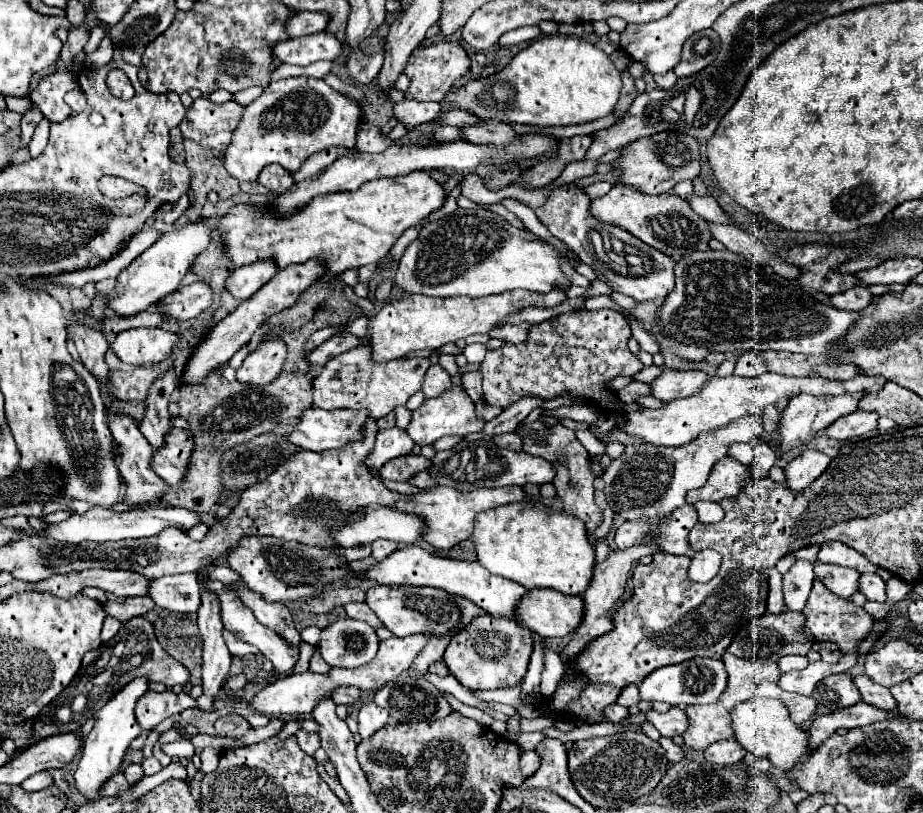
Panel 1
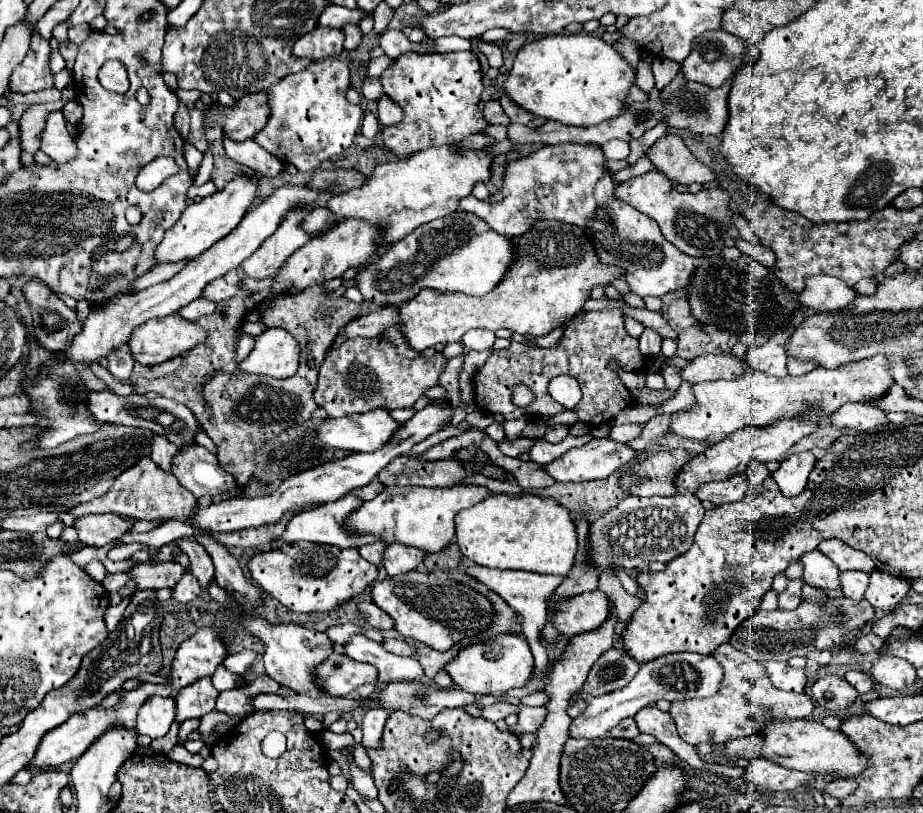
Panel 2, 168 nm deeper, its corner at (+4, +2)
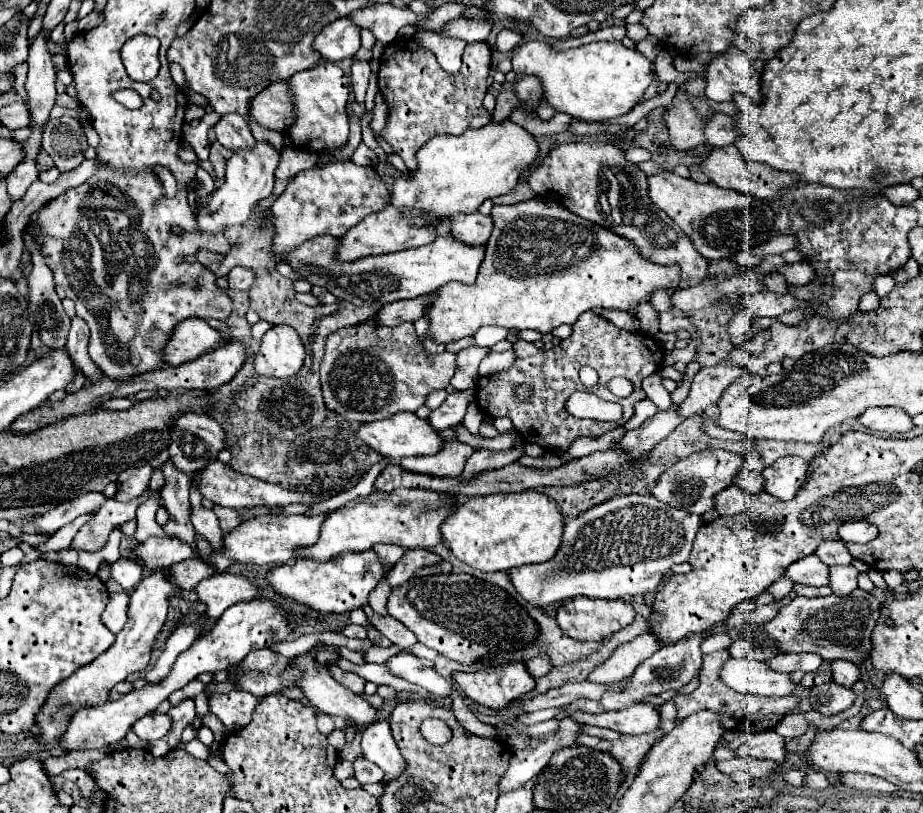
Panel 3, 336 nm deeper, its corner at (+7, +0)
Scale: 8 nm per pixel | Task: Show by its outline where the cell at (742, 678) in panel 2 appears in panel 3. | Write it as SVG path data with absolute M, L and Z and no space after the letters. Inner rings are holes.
M719 650L713 652L709 656L703 656L703 670L701 670L701 684L695 692L691 694L679 694L673 698L675 706L677 706L677 720L687 718L693 712L699 710L715 710L721 716L721 722L727 730L747 730L751 734L755 732L763 732L763 730L773 730L785 714L789 714L795 706L797 706L797 698L795 696L783 696L783 698L775 698L775 696L751 696L751 694L739 694L735 690L731 690L729 686L725 686L719 678L719 668L723 666L723 662L727 660L727 650Z

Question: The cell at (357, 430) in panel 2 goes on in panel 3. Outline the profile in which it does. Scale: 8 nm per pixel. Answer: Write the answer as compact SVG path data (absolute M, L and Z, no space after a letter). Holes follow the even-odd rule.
M399 412L387 420L377 420L377 422L369 422L363 424L357 432L357 436L369 444L373 450L381 452L387 458L399 460L403 456L429 456L429 454L437 454L445 440L439 436L439 430L433 430L433 426L429 426L427 420L419 418L417 414L411 412Z

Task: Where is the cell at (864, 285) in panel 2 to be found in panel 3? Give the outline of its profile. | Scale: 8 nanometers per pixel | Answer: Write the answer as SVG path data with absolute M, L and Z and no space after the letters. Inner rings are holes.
M871 292L871 294L865 294L865 296L861 298L859 310L861 310L861 312L871 312L871 310L877 310L877 306L879 306L879 296L877 296L875 292Z

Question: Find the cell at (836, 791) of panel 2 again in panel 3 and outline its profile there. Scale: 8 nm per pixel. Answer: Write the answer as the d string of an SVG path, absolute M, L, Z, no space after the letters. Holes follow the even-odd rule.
M845 774L841 778L841 784L851 790L877 790L877 792L897 792L899 788L883 778L877 778L877 776L871 776L871 774Z

